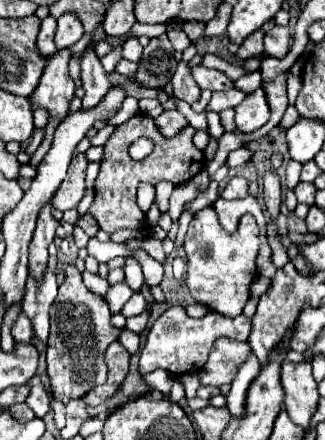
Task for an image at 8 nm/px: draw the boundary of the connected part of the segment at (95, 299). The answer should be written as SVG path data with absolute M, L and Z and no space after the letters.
M67 266L65 280L59 286L59 296L51 304L51 332L47 342L47 372L51 390L63 404L75 398L83 398L91 388L107 380L103 354L107 346L121 334L121 330L111 326L109 318L111 312L105 298L85 288L77 266Z

